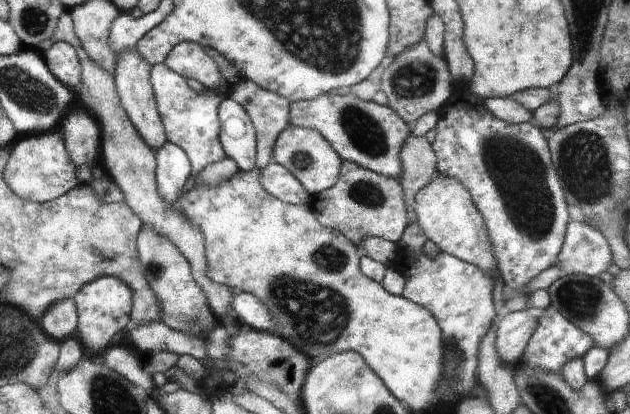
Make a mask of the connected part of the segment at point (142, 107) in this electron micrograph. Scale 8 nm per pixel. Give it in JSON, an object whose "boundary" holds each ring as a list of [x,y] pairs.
{"boundary":[[[131,47],[120,52],[119,62],[113,74],[115,74],[114,78],[117,92],[120,95],[120,102],[126,110],[130,121],[133,122],[138,133],[155,152],[155,150],[165,144],[168,137],[163,127],[159,111],[157,111],[155,94],[149,81],[152,67],[152,64],[140,55],[137,47]]]}

